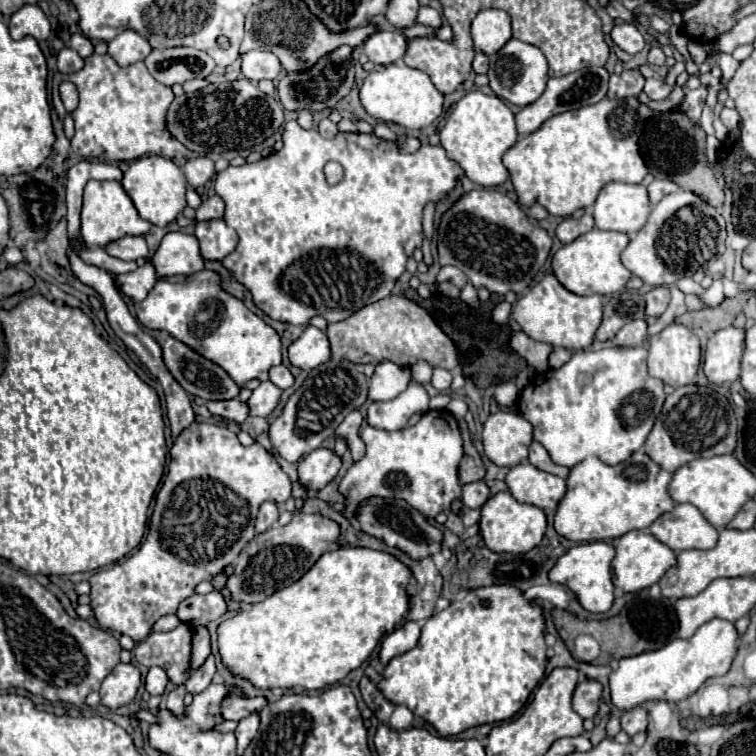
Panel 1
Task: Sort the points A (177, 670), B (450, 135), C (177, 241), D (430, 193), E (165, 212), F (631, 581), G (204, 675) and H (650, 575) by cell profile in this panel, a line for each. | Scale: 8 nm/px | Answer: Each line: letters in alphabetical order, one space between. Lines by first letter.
A
B
C
D
E
F H
G

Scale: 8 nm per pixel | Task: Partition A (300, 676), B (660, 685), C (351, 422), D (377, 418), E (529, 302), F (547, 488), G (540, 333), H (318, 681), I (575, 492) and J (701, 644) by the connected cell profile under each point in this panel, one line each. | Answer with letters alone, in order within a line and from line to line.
A H
B J
C
D
E G
F
I

